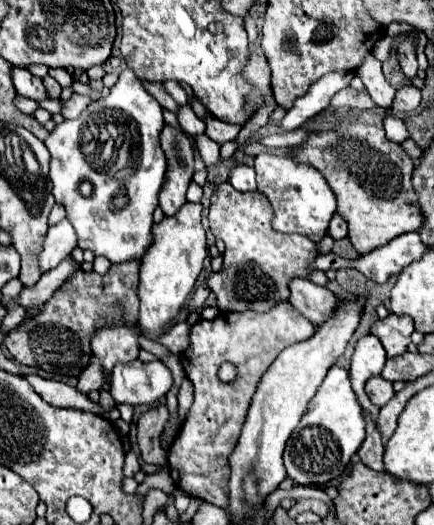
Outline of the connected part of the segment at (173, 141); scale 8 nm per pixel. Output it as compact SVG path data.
M164 124L160 132L160 146L166 154L166 182L160 190L160 208L166 216L176 214L176 210L186 202L186 190L194 174L194 148L190 136L186 136L176 126Z

